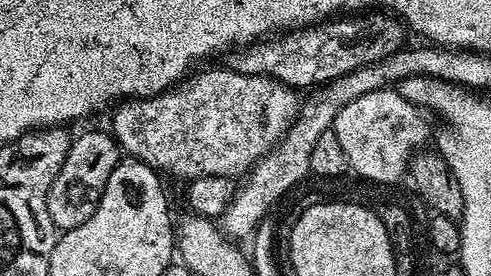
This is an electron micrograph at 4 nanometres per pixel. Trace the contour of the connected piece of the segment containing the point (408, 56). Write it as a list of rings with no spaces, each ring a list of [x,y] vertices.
[[[419,44],[415,49],[410,46],[395,51],[393,54],[359,68],[343,78],[339,78],[330,86],[324,87],[317,95],[314,104],[304,103],[294,124],[287,130],[282,139],[258,163],[246,177],[244,186],[240,185],[226,212],[221,215],[222,231],[231,238],[248,238],[258,229],[261,221],[270,215],[269,211],[295,184],[305,176],[308,177],[309,159],[313,154],[313,147],[317,144],[322,132],[329,130],[336,114],[349,102],[367,92],[377,91],[385,87],[398,85],[399,82],[414,75],[428,75],[431,73],[432,45]]]

